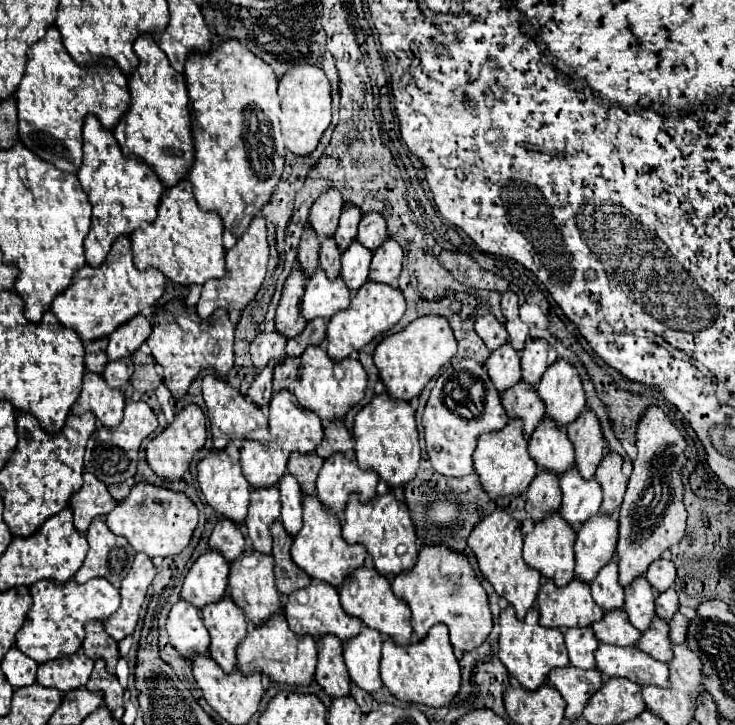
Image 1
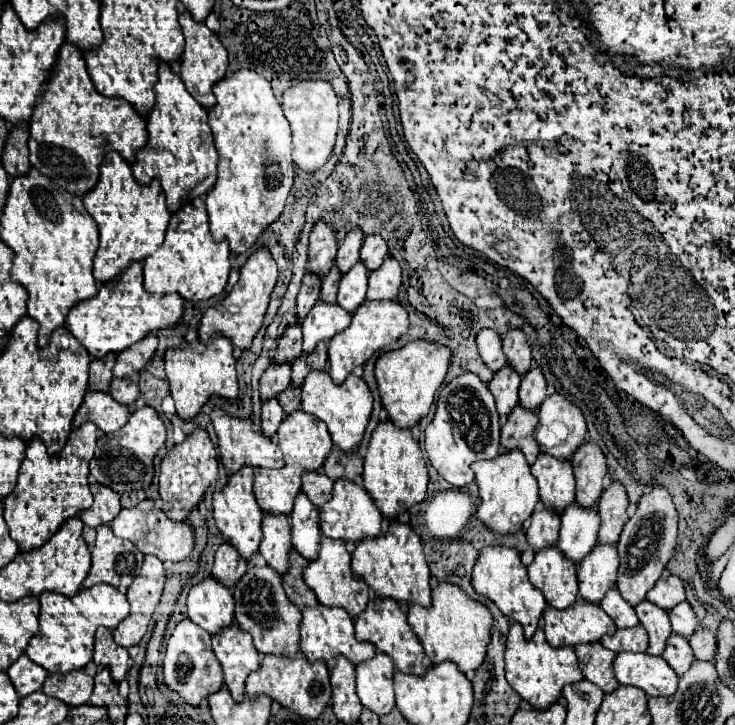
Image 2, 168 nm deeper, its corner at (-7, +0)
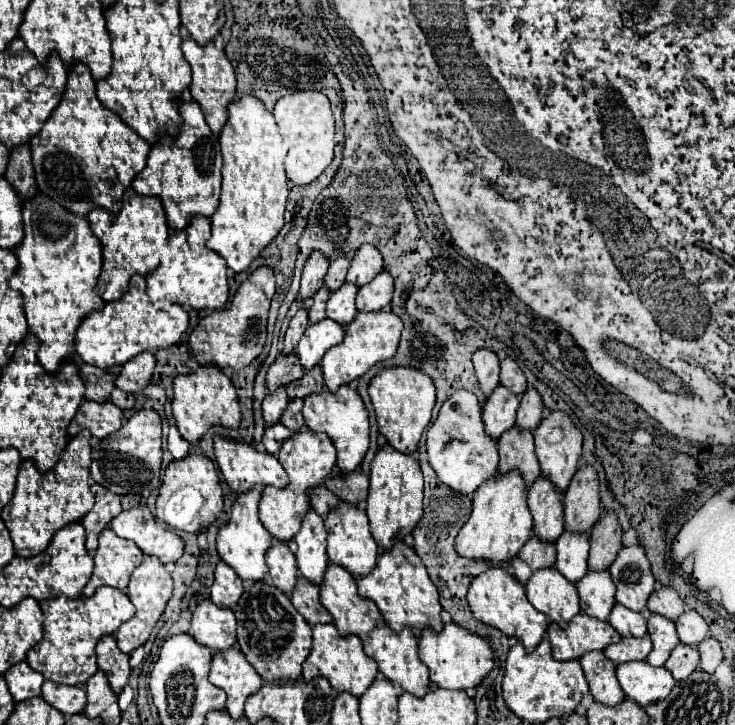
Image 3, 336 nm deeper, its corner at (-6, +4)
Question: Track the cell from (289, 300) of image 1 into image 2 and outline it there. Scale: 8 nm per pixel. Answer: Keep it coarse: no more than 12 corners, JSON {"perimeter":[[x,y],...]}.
{"perimeter":[[293,322],[273,352],[275,364],[301,356],[301,326]]}

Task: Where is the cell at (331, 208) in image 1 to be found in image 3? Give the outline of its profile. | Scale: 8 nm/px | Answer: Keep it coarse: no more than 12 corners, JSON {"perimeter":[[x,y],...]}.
{"perimeter":[[314,250],[302,272],[300,298],[324,284],[330,260]]}

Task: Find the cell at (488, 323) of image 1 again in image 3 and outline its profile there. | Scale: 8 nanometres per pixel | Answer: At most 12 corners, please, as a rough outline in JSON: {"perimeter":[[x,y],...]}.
{"perimeter":[[494,350],[474,352],[476,378],[488,396],[498,386],[500,360]]}

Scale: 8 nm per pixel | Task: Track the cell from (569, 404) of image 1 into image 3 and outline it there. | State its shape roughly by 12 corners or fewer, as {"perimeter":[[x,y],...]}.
{"perimeter":[[562,410],[534,430],[540,470],[564,492],[582,432]]}

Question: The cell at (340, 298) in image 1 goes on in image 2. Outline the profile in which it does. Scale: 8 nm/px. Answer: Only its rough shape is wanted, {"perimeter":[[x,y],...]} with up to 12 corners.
{"perimeter":[[319,300],[303,320],[303,354],[345,330],[351,314]]}

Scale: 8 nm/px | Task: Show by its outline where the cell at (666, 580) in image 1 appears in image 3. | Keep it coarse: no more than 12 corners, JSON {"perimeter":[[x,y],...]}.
{"perimeter":[[660,586],[648,598],[648,610],[676,620],[684,600],[672,586]]}

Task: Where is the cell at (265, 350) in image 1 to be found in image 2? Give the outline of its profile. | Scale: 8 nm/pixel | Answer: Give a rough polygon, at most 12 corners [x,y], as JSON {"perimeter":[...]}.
{"perimeter":[[271,362],[261,376],[261,400],[291,384],[291,366]]}

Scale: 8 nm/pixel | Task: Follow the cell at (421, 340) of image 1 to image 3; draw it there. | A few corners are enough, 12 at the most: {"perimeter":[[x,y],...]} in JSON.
{"perimeter":[[392,366],[368,394],[392,448],[412,454],[432,418],[434,380]]}

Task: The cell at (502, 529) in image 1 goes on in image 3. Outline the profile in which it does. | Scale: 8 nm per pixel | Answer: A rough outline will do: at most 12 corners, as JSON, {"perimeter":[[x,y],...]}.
{"perimeter":[[502,566],[468,588],[478,620],[516,636],[528,652],[548,616]]}

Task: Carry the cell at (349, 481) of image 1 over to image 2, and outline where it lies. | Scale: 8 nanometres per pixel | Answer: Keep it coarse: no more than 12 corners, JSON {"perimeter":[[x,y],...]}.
{"perimeter":[[335,482],[321,506],[321,534],[361,542],[383,516],[359,484]]}

